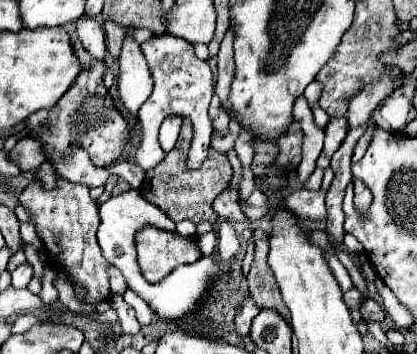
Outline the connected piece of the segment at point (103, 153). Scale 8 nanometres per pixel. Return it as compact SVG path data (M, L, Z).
M74 42L74 52L82 64L82 74L52 110L40 110L26 120L26 128L30 128L28 136L42 144L46 160L50 162L60 162L82 148L88 152L94 166L108 166L118 160L126 148L128 122L116 110L112 98L108 98L108 90L102 84L104 72L108 70L106 62L90 56L78 42Z

